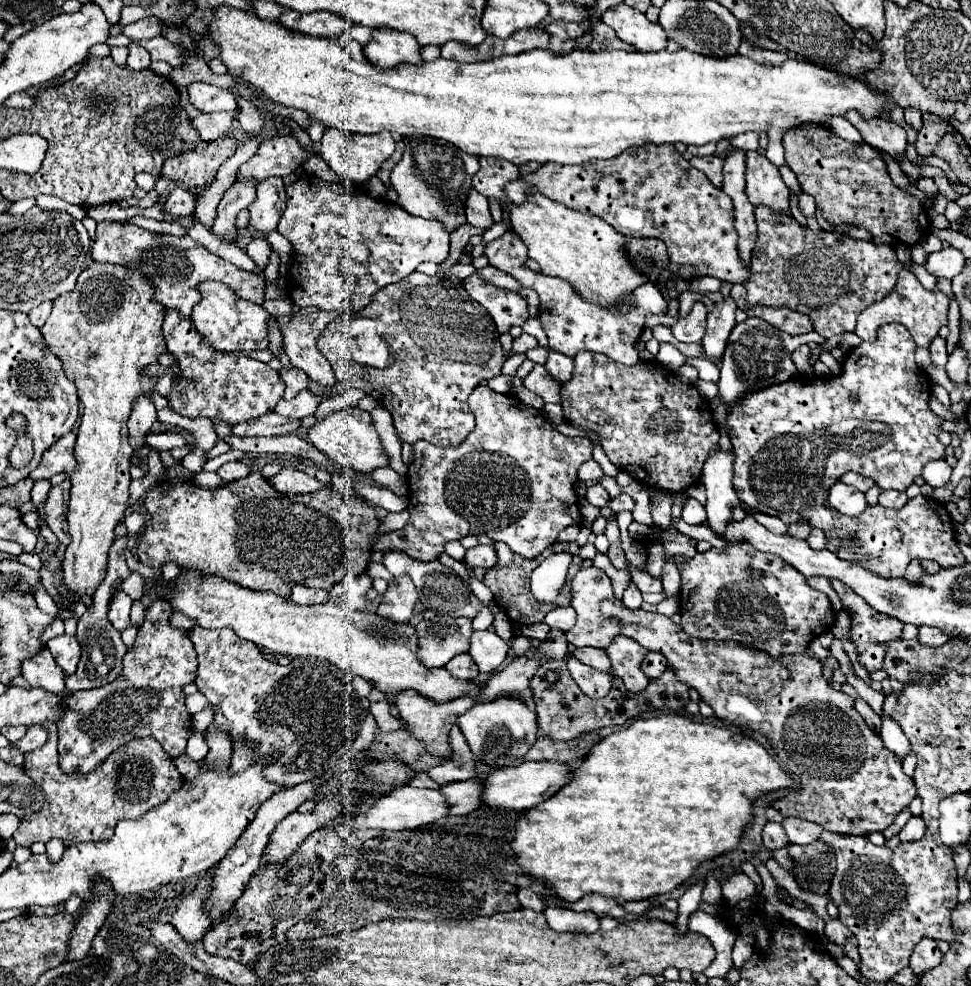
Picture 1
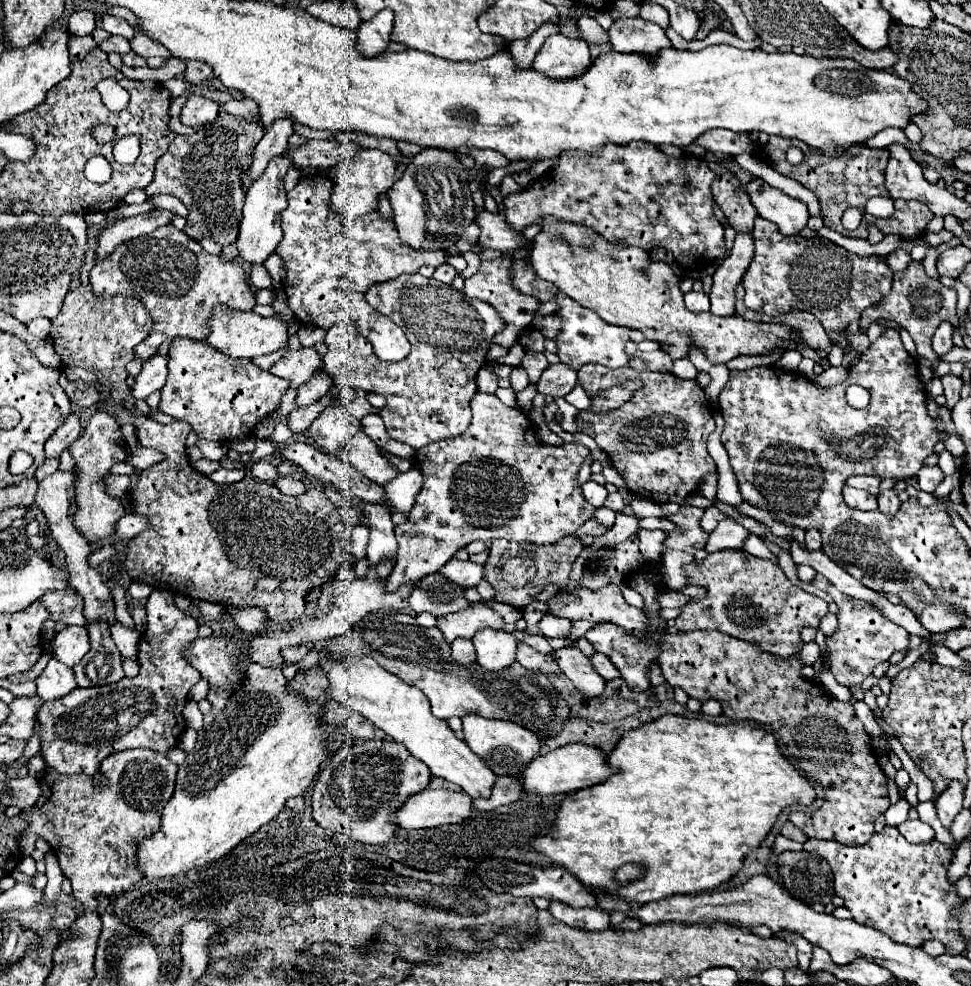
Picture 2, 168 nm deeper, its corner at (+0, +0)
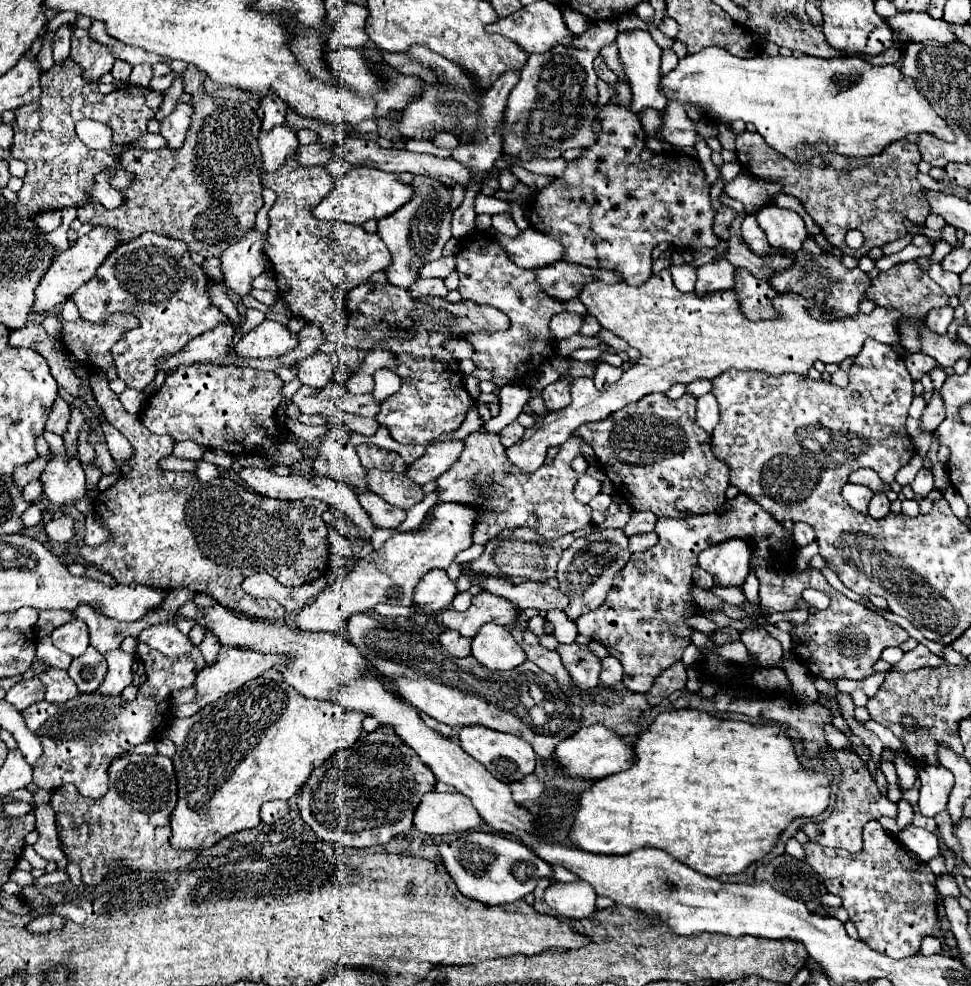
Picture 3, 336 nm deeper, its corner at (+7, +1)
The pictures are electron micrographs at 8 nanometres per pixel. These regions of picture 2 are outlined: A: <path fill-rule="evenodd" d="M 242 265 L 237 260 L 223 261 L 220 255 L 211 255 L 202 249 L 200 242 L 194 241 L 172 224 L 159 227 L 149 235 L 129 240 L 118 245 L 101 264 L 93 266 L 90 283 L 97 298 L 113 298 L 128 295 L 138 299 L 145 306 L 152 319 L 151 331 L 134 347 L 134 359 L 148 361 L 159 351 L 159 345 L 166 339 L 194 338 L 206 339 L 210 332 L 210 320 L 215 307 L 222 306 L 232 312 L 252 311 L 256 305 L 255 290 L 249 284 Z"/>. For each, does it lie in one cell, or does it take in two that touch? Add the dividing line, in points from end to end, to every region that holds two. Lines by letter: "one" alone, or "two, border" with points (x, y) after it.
A: one

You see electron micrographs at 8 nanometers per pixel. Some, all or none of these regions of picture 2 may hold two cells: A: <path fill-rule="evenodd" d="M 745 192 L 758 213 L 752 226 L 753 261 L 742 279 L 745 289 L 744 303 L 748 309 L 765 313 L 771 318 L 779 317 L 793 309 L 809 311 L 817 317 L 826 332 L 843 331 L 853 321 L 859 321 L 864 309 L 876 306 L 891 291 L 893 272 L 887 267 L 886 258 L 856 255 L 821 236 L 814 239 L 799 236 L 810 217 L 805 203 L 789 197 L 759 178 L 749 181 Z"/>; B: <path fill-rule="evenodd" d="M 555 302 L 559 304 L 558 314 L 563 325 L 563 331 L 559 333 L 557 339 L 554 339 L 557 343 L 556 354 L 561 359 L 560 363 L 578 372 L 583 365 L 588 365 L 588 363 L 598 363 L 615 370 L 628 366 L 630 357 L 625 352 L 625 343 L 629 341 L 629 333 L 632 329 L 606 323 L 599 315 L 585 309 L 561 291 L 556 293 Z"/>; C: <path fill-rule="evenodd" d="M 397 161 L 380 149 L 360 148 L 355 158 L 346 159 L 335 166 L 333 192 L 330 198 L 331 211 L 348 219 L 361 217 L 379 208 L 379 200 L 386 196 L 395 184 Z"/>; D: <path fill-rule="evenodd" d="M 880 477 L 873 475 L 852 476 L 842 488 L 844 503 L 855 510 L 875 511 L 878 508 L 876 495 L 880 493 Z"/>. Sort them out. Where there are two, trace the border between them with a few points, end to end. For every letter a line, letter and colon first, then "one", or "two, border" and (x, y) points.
A: two, border (758, 216), (760, 215), (769, 220), (786, 236), (798, 236)
B: one
C: one
D: two, border (846, 485), (849, 484), (855, 488), (867, 490), (875, 496)

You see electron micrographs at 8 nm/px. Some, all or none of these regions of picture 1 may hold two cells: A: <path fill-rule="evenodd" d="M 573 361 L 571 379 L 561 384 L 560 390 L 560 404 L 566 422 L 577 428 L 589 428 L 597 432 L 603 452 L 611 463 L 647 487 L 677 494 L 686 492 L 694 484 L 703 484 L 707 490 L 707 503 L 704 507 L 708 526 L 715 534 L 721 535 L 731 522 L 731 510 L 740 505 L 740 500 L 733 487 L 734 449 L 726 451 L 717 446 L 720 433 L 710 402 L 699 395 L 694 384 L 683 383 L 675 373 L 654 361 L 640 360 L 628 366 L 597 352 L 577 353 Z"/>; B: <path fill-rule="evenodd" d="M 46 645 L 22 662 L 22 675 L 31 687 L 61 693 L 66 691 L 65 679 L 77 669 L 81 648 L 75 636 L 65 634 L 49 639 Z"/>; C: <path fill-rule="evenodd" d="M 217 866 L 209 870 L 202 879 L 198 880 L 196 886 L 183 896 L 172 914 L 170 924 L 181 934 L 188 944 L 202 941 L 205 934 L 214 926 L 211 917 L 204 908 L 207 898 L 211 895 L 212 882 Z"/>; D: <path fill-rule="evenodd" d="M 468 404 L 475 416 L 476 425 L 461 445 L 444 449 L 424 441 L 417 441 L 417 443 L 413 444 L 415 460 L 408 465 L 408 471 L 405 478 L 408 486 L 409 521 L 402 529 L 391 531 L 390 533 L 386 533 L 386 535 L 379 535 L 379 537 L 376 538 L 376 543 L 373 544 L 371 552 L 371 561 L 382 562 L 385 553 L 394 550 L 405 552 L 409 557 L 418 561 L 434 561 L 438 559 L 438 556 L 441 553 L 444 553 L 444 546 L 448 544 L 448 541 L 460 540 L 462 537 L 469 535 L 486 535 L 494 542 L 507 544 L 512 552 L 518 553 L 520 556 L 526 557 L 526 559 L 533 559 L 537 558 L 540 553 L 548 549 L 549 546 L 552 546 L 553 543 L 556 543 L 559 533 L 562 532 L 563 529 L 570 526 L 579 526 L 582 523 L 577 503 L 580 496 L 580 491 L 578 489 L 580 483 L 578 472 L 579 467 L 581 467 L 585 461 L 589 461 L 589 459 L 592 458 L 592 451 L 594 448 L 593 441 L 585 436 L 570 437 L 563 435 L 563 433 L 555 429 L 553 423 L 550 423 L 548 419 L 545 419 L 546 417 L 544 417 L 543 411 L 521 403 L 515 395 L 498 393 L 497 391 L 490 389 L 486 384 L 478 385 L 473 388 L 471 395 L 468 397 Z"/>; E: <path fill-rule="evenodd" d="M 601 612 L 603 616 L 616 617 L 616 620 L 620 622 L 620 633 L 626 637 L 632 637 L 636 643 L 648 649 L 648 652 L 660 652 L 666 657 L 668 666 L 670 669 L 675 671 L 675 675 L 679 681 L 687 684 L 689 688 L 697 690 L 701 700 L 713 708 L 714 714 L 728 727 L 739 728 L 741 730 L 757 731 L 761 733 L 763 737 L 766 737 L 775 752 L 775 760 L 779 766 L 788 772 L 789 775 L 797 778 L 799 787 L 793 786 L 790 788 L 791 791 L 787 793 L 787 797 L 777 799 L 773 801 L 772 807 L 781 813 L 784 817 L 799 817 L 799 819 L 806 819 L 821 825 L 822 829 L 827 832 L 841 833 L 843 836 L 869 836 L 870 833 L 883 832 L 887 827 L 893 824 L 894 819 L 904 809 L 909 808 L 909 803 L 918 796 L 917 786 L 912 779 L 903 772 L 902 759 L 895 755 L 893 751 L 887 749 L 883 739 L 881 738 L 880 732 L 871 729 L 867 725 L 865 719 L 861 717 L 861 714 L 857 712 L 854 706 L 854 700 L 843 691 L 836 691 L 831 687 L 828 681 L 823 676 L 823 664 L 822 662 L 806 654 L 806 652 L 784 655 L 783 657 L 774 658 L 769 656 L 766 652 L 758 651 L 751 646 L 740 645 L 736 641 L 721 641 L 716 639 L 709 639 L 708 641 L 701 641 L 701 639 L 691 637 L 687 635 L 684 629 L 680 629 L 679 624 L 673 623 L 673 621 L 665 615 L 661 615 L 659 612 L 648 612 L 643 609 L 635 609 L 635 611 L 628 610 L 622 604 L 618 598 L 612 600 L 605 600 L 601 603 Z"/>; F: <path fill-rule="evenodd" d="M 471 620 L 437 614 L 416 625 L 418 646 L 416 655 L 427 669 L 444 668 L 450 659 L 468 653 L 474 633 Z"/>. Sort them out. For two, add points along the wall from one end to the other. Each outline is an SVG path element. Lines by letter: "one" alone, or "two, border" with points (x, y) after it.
A: two, border (717, 447), (707, 455), (701, 468), (699, 482)
B: two, border (45, 648), (52, 655), (60, 671), (66, 677)
C: one
D: one
E: one
F: one

